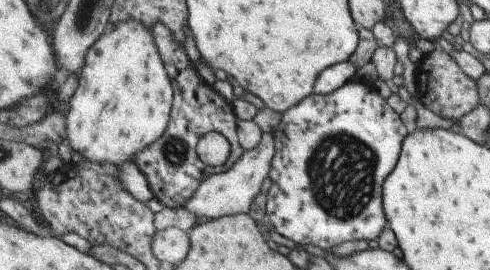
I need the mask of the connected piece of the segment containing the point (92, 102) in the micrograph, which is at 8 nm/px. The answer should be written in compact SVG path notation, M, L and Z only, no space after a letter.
M137 19L111 25L88 51L85 67L78 78L78 86L68 102L67 139L71 147L93 163L123 165L132 161L137 153L159 141L172 119L174 89L168 67L155 43L153 28L145 27Z

